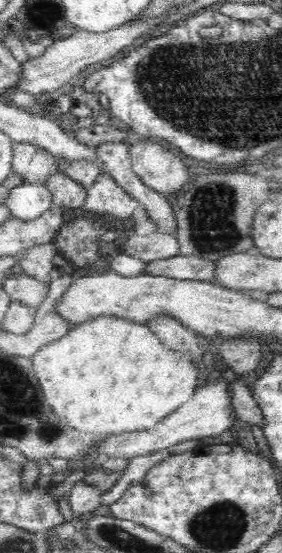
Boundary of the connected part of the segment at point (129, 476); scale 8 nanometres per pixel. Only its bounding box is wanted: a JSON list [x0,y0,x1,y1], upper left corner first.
[102,439,201,506]

